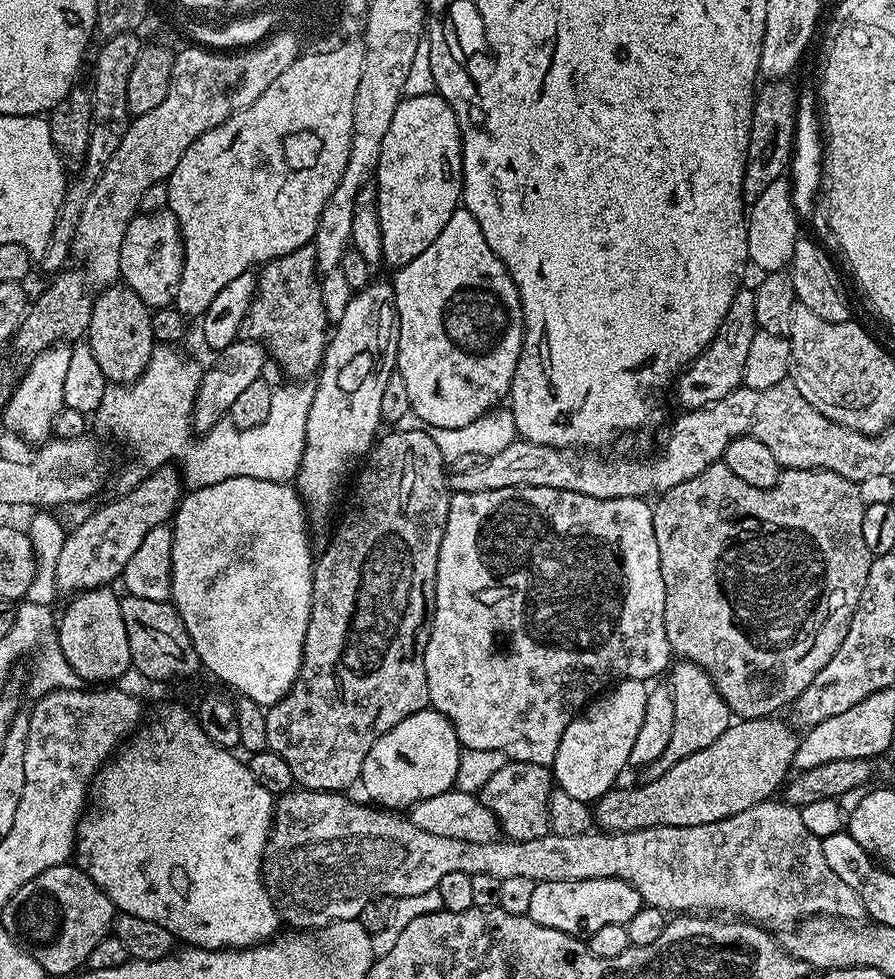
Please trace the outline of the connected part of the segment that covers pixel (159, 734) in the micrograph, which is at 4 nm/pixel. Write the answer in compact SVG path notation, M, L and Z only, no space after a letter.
M172 708L161 714L160 724L147 724L131 737L123 751L113 755L100 769L94 781L96 809L93 812L91 809L76 829L75 863L108 895L117 910L134 914L134 918L150 918L150 922L158 922L158 926L170 930L177 941L184 940L180 942L185 945L193 948L251 948L271 941L277 935L276 927L282 924L262 879L262 857L268 845L268 834L272 831L274 815L272 793L266 790L266 786L258 786L258 778L250 774L247 763L239 760L235 751L220 748L206 736L191 711L188 713L184 708Z

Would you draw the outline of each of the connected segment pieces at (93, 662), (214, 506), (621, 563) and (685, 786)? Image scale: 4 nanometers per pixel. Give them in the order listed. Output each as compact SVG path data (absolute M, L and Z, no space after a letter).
M105 586L77 593L66 608L56 628L61 654L81 681L108 684L117 681L132 665L126 624L123 621L121 599Z
M235 476L234 478L226 478L226 482L214 482L214 486L206 486L205 488L193 487L192 493L185 495L180 501L180 505L176 508L176 514L170 521L172 529L172 595L171 603L174 605L177 614L182 618L182 622L186 626L186 630L192 639L194 650L198 654L203 671L206 673L213 672L218 679L224 684L229 684L236 691L236 694L250 698L254 702L271 706L277 704L286 693L290 690L290 686L294 686L294 682L298 678L298 670L302 666L302 654L304 653L304 643L306 642L306 630L310 626L310 606L312 605L312 569L314 567L314 552L312 556L312 540L308 537L308 528L310 529L310 517L305 509L303 500L300 499L299 492L291 483L279 484L278 482L270 482L262 478L242 478Z
M526 486L526 487L525 487L525 488L507 488L507 489L506 489L506 490L482 490L482 491L481 491L481 492L452 492L452 493L451 493L451 495L450 495L450 510L449 510L449 511L448 511L448 517L447 517L447 518L446 518L446 534L442 534L442 546L441 546L441 547L440 547L440 549L439 549L439 550L438 550L438 574L437 574L437 575L436 575L436 593L435 593L435 594L434 594L434 610L433 610L433 611L432 611L432 629L431 629L431 630L430 630L430 634L429 634L429 635L428 635L428 641L427 641L427 642L426 642L426 654L425 654L425 655L424 655L424 661L425 661L425 662L426 662L426 686L427 686L427 687L428 687L428 703L429 703L429 705L431 705L431 707L433 707L433 708L435 708L435 709L436 709L436 711L438 711L438 712L440 712L440 713L442 713L442 714L443 714L443 716L444 716L444 717L445 717L445 718L447 718L447 720L448 720L448 721L449 721L449 722L450 722L450 723L452 723L452 725L453 725L453 726L454 726L454 730L455 730L455 731L456 731L456 733L457 733L457 734L458 734L458 738L459 738L459 739L460 739L460 742L461 742L461 745L463 745L463 747L464 747L464 748L465 748L465 749L467 749L467 750L498 750L498 751L499 751L499 752L500 752L500 753L502 753L502 755L504 755L504 757L506 757L506 758L507 758L507 759L508 759L508 760L521 760L521 761L522 761L522 762L534 762L534 763L535 763L535 764L543 764L543 765L545 765L545 766L551 766L551 764L552 764L552 763L553 763L553 762L554 762L554 758L555 758L555 757L556 757L556 755L557 755L557 754L558 754L558 742L560 742L560 741L562 741L562 734L564 734L564 733L565 733L565 731L566 731L566 728L567 728L567 727L568 727L568 726L570 726L570 724L571 724L571 722L572 722L572 720L573 720L573 719L575 719L575 718L576 718L576 717L577 717L577 716L579 716L579 715L580 715L580 714L581 714L581 713L582 713L582 712L584 712L584 710L585 710L585 708L586 708L586 705L587 705L587 704L588 704L588 703L589 703L589 701L591 701L591 700L592 700L592 699L593 699L593 698L596 698L596 697L598 697L598 696L600 696L600 694L601 694L601 693L603 693L603 692L604 692L604 691L605 691L605 689L607 689L607 688L608 688L608 687L609 687L609 686L612 686L612 685L614 685L614 684L616 684L616 682L617 682L617 681L621 681L621 680L628 680L628 679L636 679L636 680L643 680L643 681L645 681L645 682L648 682L648 681L651 681L651 679L650 679L650 678L651 678L651 676L656 676L656 675L658 675L658 674L659 674L659 672L660 672L660 671L662 671L662 670L663 670L663 668L664 668L664 667L665 667L665 668L664 668L664 671L665 671L665 669L667 669L667 668L668 668L668 667L669 667L669 664L670 664L670 661L671 661L671 660L672 660L672 659L673 659L673 656L674 656L674 653L673 653L673 651L672 651L672 647L671 647L671 646L670 646L670 642L669 642L669 641L668 641L668 639L667 639L667 638L666 638L666 618L665 618L665 617L664 617L664 615L665 615L665 614L666 614L666 586L665 586L665 585L664 585L664 583L663 583L663 582L662 582L662 566L661 566L661 565L660 565L660 559L659 559L659 558L658 558L658 542L657 542L657 541L656 541L656 539L655 539L655 538L654 538L654 518L653 518L653 517L652 517L652 504L651 504L651 503L649 503L649 501L648 501L648 500L647 500L647 499L644 499L644 498L641 498L641 497L639 497L639 496L631 496L631 497L630 497L630 498L606 498L606 499L605 499L605 500L599 500L599 499L598 499L598 498L590 498L590 497L589 497L589 496L587 496L587 495L586 495L586 494L578 494L578 493L577 493L577 492L571 492L571 491L570 491L570 490L554 490L554 489L553 489L553 488L547 488L547 487L546 487L546 486Z
M770 715L759 716L753 720L737 719L728 725L726 731L718 734L718 738L714 738L714 742L706 746L706 750L698 750L690 754L690 758L674 762L674 766L670 766L666 774L653 780L644 780L637 788L611 788L605 796L595 801L595 827L606 832L633 832L662 826L706 826L710 822L725 820L734 814L742 814L742 810L750 810L750 806L773 799L789 777L799 744L798 732L795 732L797 729L791 723L788 725L786 721L776 719L780 718Z

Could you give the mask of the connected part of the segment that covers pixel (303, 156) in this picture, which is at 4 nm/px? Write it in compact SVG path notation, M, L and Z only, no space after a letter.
M356 38L329 53L313 50L309 56L302 54L250 106L190 142L166 181L167 207L176 215L184 240L184 265L194 266L192 274L182 274L192 276L186 296L176 296L174 301L174 307L185 317L203 316L218 290L234 282L238 274L259 269L282 254L313 243L318 218L330 194L334 194L342 170L346 170L346 158L350 158L354 94L358 78L362 78L363 57L363 43Z

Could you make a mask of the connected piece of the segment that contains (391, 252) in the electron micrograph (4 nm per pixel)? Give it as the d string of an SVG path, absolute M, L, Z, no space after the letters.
M408 94L401 99L398 110L394 110L394 119L390 121L390 130L386 130L386 138L382 138L382 154L378 154L378 166L374 177L376 189L376 213L380 219L380 256L388 264L393 264L393 269L400 269L403 264L420 260L432 247L434 238L446 230L446 222L450 222L450 214L461 207L464 194L464 155L460 141L460 127L458 118L454 118L454 110L438 94Z

